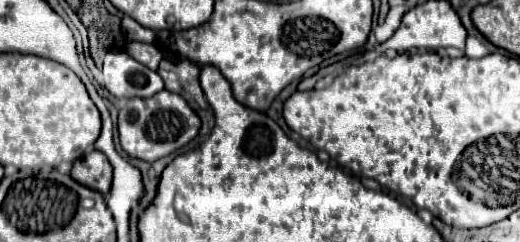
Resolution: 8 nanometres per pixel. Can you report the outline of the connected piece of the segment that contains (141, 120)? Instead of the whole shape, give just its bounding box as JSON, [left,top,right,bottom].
[118,90,200,162]

